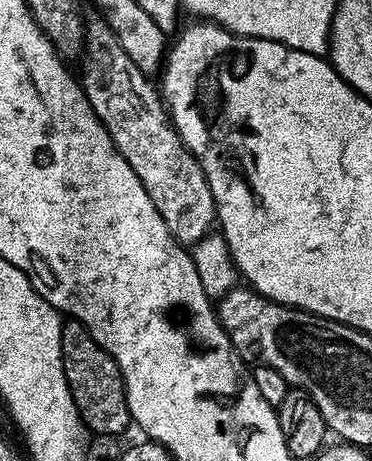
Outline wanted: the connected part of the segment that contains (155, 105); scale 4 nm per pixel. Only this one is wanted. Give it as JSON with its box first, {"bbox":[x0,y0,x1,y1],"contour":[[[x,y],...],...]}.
{"bbox":[82,18,216,246],"contour":[[[93,18],[93,20],[89,19],[87,21],[84,30],[84,50],[82,61],[83,60],[84,76],[82,75],[82,87],[86,94],[86,98],[90,102],[90,106],[94,110],[94,114],[102,122],[102,126],[106,126],[106,130],[114,142],[114,146],[122,154],[122,158],[126,158],[126,162],[130,162],[130,170],[134,170],[134,174],[138,174],[138,178],[142,182],[146,194],[150,194],[150,202],[154,202],[158,214],[162,214],[162,222],[166,222],[170,234],[182,245],[195,246],[201,239],[213,231],[214,221],[216,220],[216,203],[210,194],[210,186],[206,182],[206,174],[202,170],[202,166],[192,157],[190,150],[185,146],[185,144],[180,141],[180,135],[178,135],[176,128],[172,125],[172,118],[168,114],[167,107],[162,99],[161,93],[158,91],[157,85],[153,83],[149,77],[144,76],[142,70],[138,70],[138,66],[134,66],[134,62],[130,62],[130,57],[126,54],[126,50],[122,50],[122,46],[118,46],[118,38],[114,38],[114,30],[110,30],[110,26],[105,20]]]}

